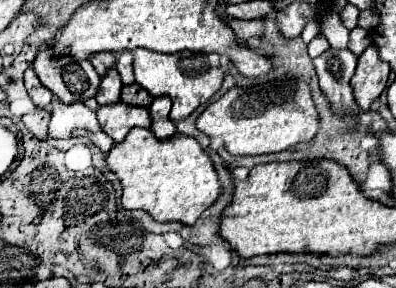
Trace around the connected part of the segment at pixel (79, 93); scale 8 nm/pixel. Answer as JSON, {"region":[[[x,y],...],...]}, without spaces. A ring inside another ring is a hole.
{"region":[[[52,45],[38,51],[34,59],[34,71],[40,83],[50,89],[62,103],[94,97],[94,89],[100,81],[100,75],[94,71],[88,59],[56,55]]]}

